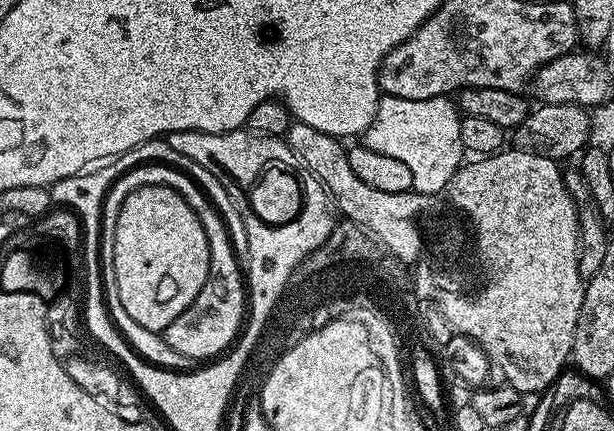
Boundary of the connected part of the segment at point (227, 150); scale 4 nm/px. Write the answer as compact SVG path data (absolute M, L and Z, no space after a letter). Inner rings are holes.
M246 129L221 133L175 131L166 138L151 139L148 143L137 145L94 169L50 184L52 204L68 208L79 216L82 224L81 247L87 250L87 260L83 263L83 271L89 275L87 277L99 277L103 267L105 271L104 260L103 263L99 260L99 250L102 247L104 250L105 240L115 237L117 213L121 213L125 197L149 185L172 187L185 197L185 201L189 201L197 213L209 241L207 287L245 287L247 295L255 291L255 299L270 299L274 304L286 292L299 263L326 241L337 224L333 200L323 182L296 157L282 138L257 135ZM183 155L189 162L204 167L213 178L223 183L236 183L243 190L243 200L238 201L237 211L251 211L251 217L241 224L243 235L247 238L247 279L239 272L239 259L235 256L231 235L218 209L185 172L179 171L183 167Z

